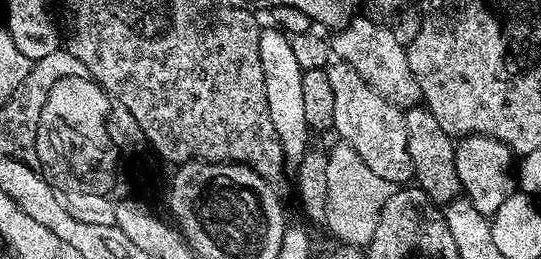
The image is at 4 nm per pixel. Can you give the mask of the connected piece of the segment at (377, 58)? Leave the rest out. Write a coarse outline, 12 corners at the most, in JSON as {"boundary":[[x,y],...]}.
{"boundary":[[353,18],[331,55],[401,110],[421,103],[388,24]]}

